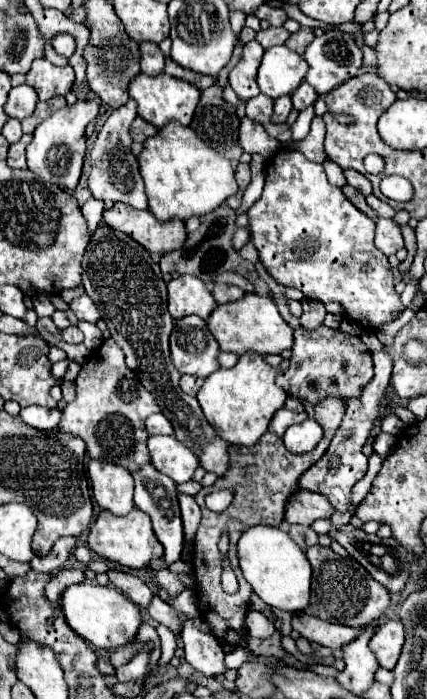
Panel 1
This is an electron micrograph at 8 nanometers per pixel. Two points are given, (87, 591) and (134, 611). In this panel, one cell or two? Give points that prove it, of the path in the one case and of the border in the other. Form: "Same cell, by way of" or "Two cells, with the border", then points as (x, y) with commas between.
Same cell, by way of (109, 608)

